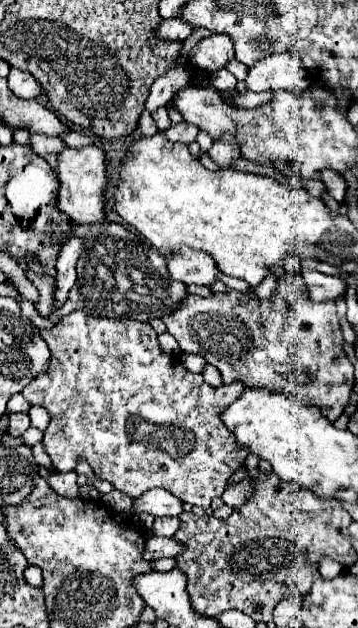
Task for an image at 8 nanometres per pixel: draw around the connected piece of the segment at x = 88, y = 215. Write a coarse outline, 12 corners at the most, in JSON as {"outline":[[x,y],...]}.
{"outline":[[58,155],[58,207],[78,225],[106,221],[108,159]]}

